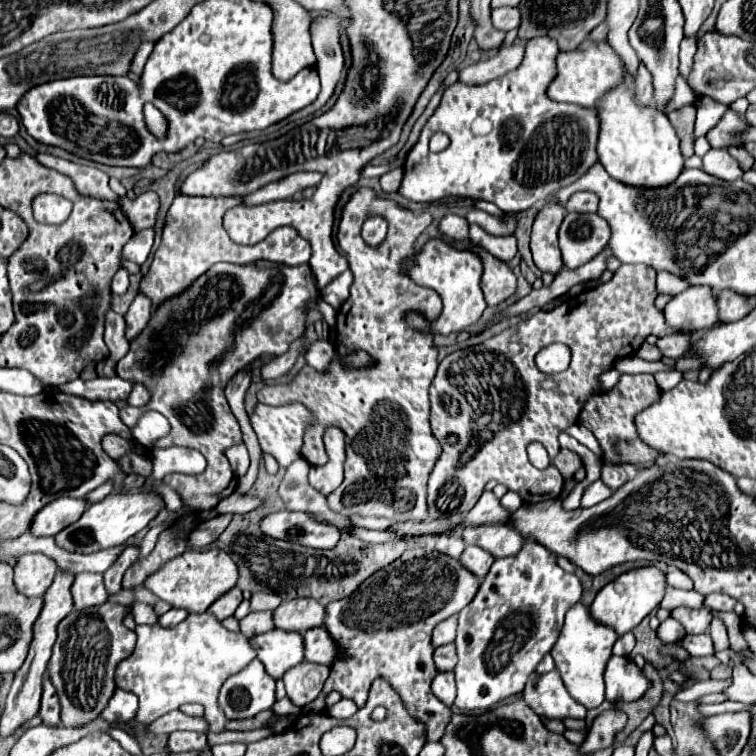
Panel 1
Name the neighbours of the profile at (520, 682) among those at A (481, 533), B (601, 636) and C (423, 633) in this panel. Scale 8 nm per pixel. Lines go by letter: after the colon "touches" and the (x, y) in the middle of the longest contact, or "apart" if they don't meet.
A: touches (514, 554)
B: touches (563, 624)
C: touches (472, 599)

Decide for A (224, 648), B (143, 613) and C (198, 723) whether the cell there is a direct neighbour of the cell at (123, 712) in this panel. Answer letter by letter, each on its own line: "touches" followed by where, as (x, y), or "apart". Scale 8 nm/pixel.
A: touches (135, 695)
B: apart
C: apart

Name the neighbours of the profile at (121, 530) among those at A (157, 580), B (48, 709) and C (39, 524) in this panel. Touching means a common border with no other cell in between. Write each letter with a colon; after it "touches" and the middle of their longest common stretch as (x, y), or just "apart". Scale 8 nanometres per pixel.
A: apart
B: apart
C: touches (71, 523)

